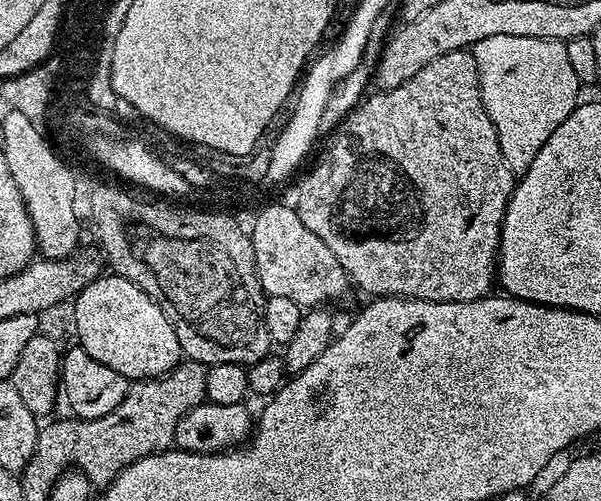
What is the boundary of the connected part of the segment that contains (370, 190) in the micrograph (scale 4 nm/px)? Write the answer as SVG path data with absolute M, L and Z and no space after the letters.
M468 49L435 56L435 60L427 64L427 68L415 72L415 76L411 76L407 84L399 84L399 88L370 93L360 106L356 106L341 121L332 138L333 143L326 148L317 167L298 184L295 209L299 220L303 220L303 224L307 224L307 228L311 228L311 232L315 232L315 236L319 236L319 240L323 240L323 244L327 244L327 248L335 252L335 260L343 264L349 274L350 283L356 289L358 286L359 289L366 290L369 296L414 298L428 302L474 302L492 291L489 289L495 286L495 279L499 274L501 225L505 219L505 209L513 195L515 175L499 148L495 124L491 124L491 116L487 116L487 108L483 108L479 68Z

